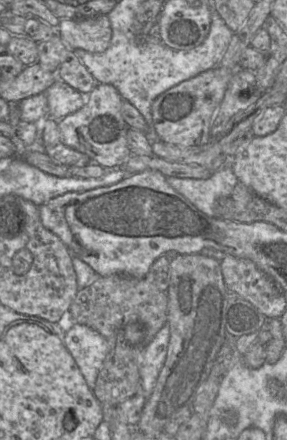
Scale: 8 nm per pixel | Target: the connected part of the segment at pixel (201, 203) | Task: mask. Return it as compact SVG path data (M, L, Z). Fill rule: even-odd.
M224 165L207 179L169 176L167 182L200 211L211 217L217 217L216 204L219 199L230 197L235 186L240 183L230 165Z

